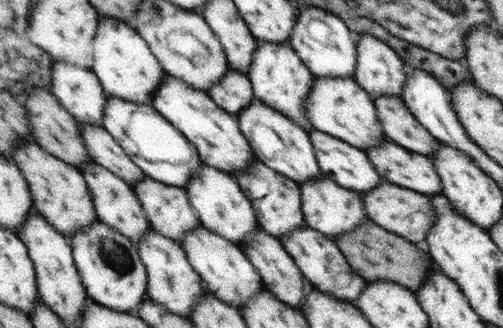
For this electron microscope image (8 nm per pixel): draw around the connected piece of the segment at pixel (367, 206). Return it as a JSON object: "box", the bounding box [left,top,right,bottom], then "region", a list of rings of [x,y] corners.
{"box":[361,181,437,245],"region":[[[382,181],[376,188],[362,194],[361,199],[368,219],[373,220],[388,232],[393,232],[406,241],[419,245],[423,245],[428,236],[427,232],[437,219],[435,208],[431,205],[428,195],[420,194],[409,188],[402,188],[390,181]]]}

